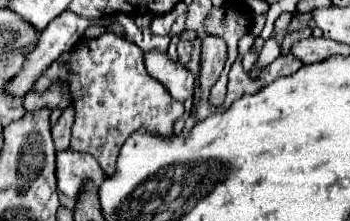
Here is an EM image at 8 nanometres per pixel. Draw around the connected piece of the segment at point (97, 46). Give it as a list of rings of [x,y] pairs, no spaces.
[[[116,34],[78,42],[40,76],[32,90],[46,90],[58,80],[70,84],[72,104],[76,108],[70,148],[92,154],[104,174],[112,174],[120,146],[134,130],[146,128],[160,136],[172,136],[172,124],[185,112],[182,102],[174,100],[160,82],[148,76],[144,52]]]

